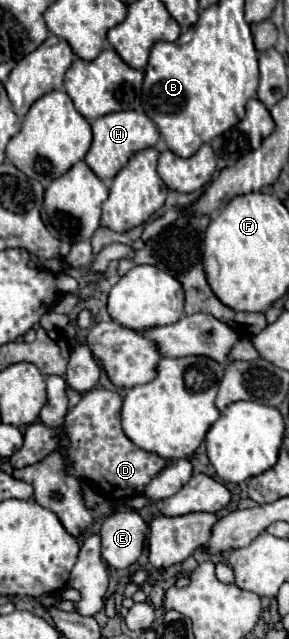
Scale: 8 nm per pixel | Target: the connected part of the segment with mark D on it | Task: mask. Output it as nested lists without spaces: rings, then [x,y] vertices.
[[[92,389],[82,395],[80,403],[68,411],[64,431],[70,437],[70,451],[62,453],[66,471],[84,477],[100,495],[110,499],[128,499],[140,495],[148,481],[166,467],[166,459],[136,447],[120,427],[122,397],[116,391]]]

